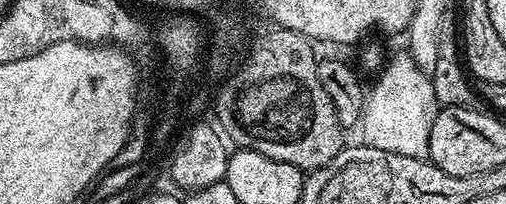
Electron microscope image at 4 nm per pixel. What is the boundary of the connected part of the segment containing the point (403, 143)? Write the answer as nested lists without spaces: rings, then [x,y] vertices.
[[[407,52],[391,59],[378,73],[377,82],[368,93],[359,130],[366,147],[388,150],[406,157],[424,159],[427,156],[429,132],[439,109],[435,85],[428,73],[416,66]]]

